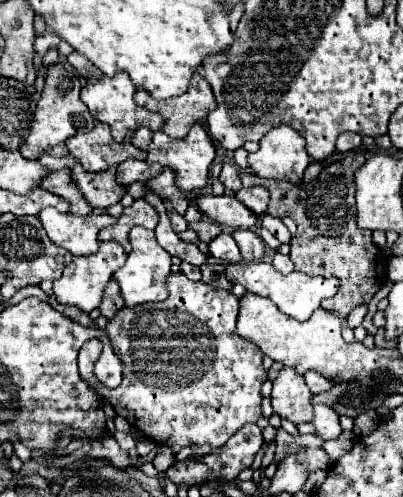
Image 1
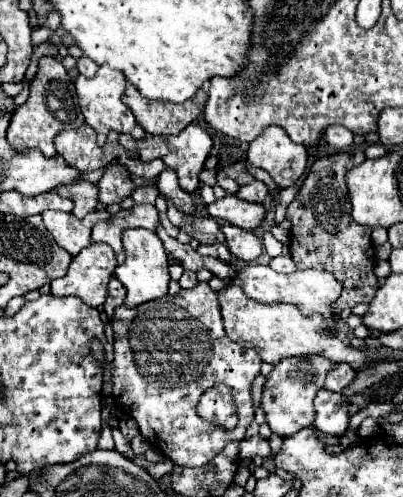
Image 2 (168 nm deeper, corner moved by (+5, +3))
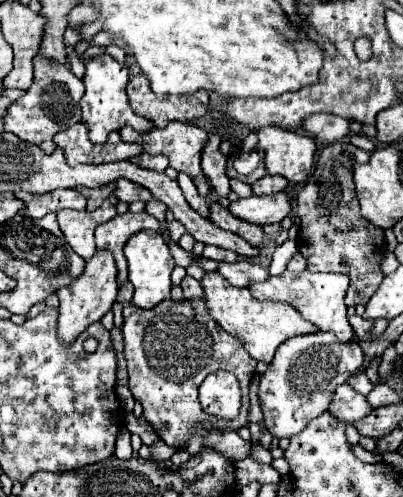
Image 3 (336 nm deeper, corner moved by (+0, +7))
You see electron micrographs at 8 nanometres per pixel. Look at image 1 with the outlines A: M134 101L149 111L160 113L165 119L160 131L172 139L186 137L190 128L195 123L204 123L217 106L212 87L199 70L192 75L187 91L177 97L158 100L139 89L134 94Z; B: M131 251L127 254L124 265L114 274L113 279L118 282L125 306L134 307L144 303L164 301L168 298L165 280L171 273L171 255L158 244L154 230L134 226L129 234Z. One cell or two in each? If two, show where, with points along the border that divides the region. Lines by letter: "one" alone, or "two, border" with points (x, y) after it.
A: one
B: one

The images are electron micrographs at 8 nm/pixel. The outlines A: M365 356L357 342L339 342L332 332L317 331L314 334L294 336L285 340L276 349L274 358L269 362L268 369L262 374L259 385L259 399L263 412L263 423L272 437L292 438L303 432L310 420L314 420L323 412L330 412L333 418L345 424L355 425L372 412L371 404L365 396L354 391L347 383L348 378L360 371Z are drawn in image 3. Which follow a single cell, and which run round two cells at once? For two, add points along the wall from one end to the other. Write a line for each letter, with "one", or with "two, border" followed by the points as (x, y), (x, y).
A: two, border (346, 383), (341, 383), (333, 391), (328, 410)

